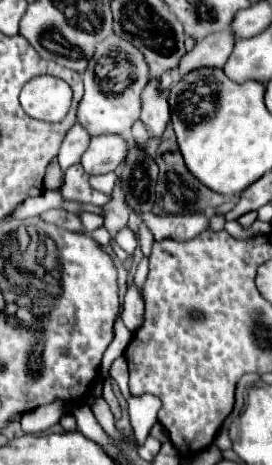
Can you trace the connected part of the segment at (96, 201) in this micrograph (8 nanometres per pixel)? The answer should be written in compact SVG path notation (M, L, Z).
M74 165L66 171L66 179L64 179L64 197L66 199L74 199L80 203L92 203L92 205L103 206L112 199L106 193L100 193L96 189L90 187L88 183L88 175L80 165Z

